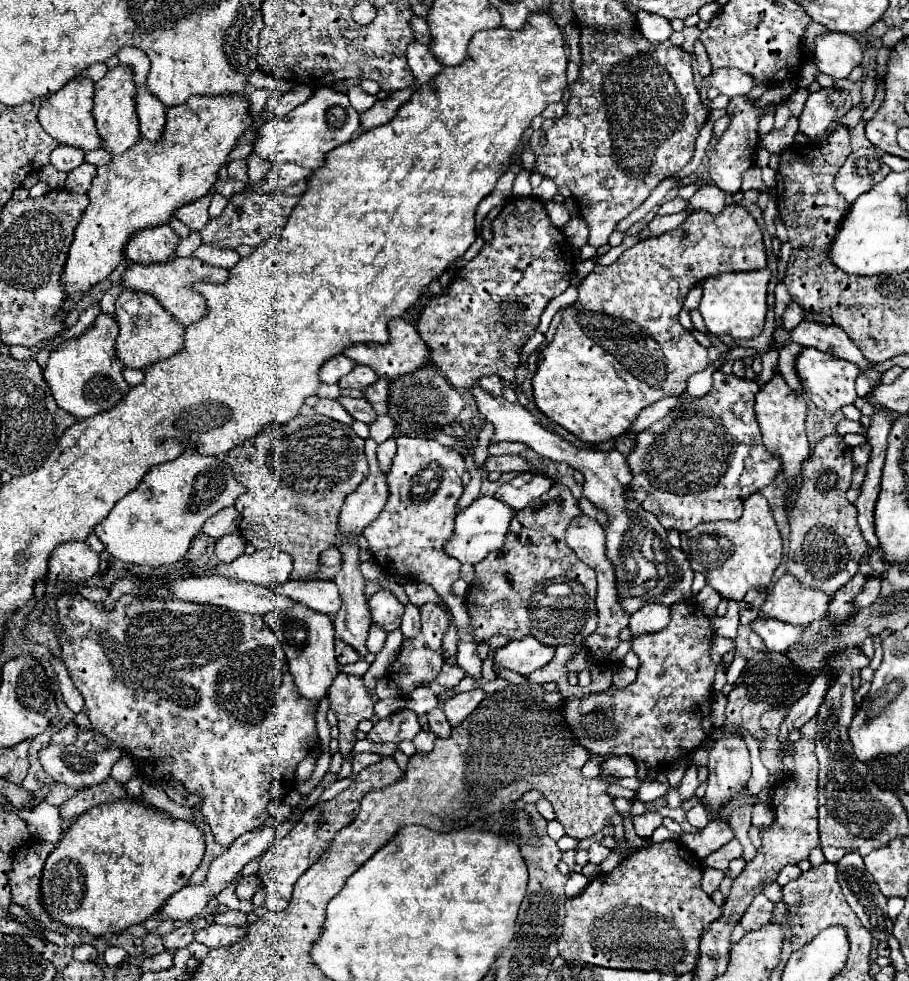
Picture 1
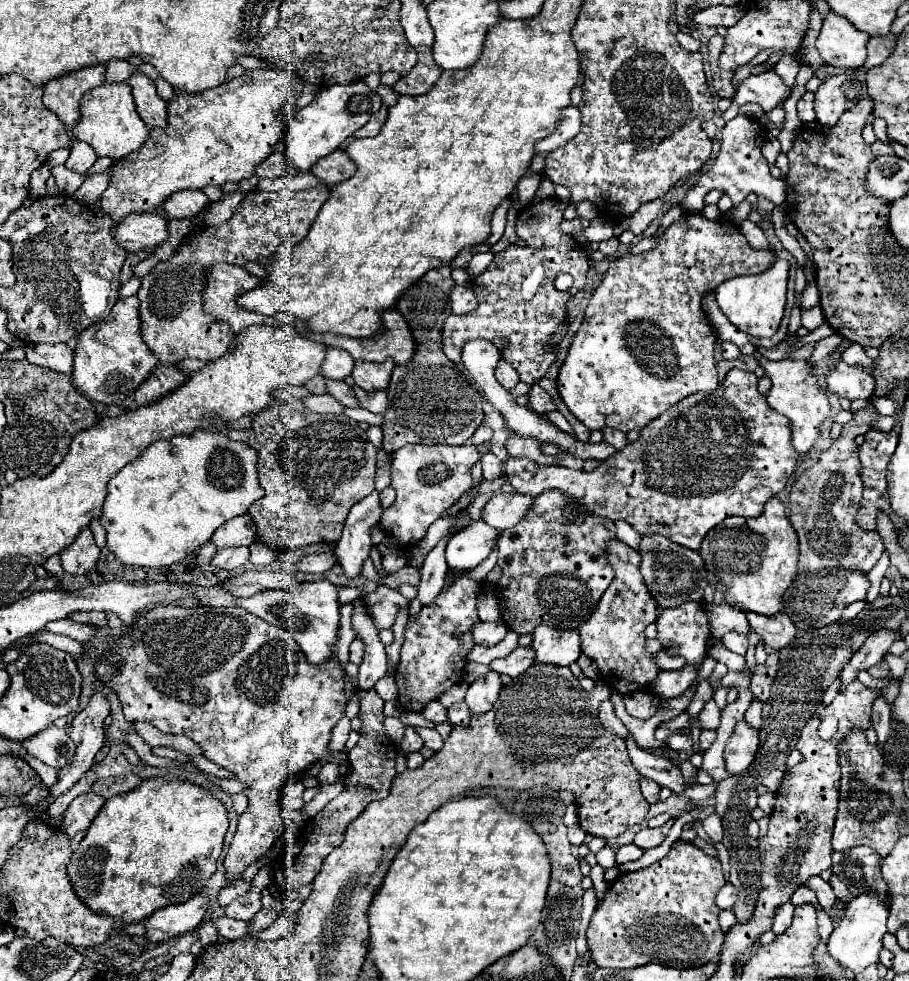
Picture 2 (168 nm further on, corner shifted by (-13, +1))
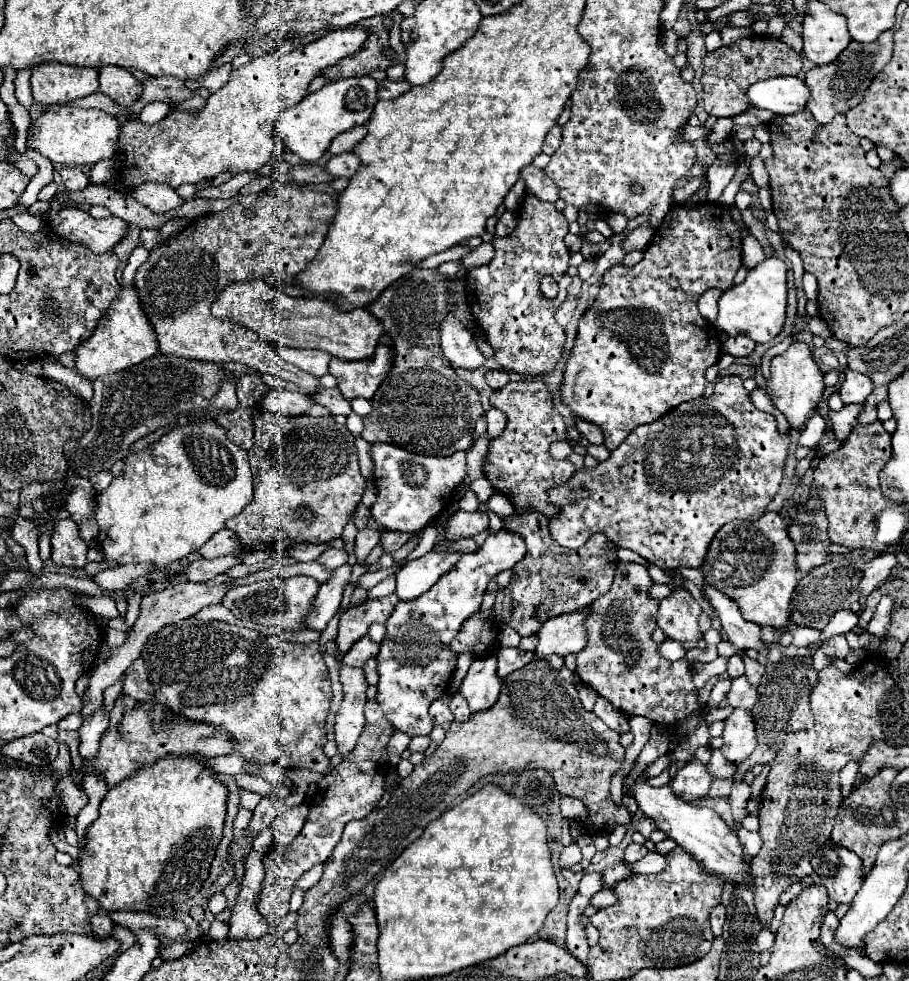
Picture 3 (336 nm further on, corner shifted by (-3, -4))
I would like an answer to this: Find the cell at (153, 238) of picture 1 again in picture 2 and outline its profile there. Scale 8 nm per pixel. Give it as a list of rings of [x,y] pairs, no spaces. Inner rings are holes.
[[[131,214],[115,226],[117,244],[127,252],[157,248],[169,238],[169,220],[159,214]]]

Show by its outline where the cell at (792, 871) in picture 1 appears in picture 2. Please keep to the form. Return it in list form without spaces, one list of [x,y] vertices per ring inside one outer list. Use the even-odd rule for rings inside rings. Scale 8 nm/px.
[[[813,876],[813,878],[809,878],[809,880],[805,882],[805,886],[807,886],[807,888],[811,888],[811,890],[817,894],[819,904],[821,904],[821,906],[823,906],[823,910],[829,914],[829,910],[831,910],[833,902],[835,902],[833,888],[831,888],[831,886],[821,878],[821,876]]]

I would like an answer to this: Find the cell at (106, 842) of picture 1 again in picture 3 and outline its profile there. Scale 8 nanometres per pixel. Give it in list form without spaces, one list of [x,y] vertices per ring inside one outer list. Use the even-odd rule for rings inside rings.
[[[179,755],[179,757],[169,757],[169,759],[167,757],[157,759],[153,765],[145,765],[139,771],[135,771],[129,779],[117,783],[103,797],[103,801],[99,805],[99,817],[87,829],[87,843],[81,851],[83,855],[81,855],[81,863],[79,863],[79,875],[81,875],[85,893],[91,895],[105,911],[135,911],[135,913],[145,911],[145,913],[153,913],[153,915],[161,915],[161,917],[175,913],[179,905],[187,903],[201,891],[203,881],[209,877],[211,861],[213,861],[213,857],[217,853],[217,845],[223,837],[223,823],[225,823],[225,815],[227,815],[227,807],[225,807],[227,797],[229,797],[227,785],[223,785],[215,777],[215,771],[205,765],[205,759],[199,759],[197,755]]]

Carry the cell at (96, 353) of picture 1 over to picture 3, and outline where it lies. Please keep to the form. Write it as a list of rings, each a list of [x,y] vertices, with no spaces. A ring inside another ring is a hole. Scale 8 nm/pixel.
[[[121,285],[119,295],[111,301],[109,309],[99,319],[93,335],[77,347],[75,363],[77,363],[77,371],[83,377],[97,379],[101,375],[123,371],[127,367],[141,363],[143,359],[153,357],[157,353],[157,349],[159,349],[159,343],[157,343],[155,331],[151,329],[151,323],[147,321],[143,309],[141,309],[135,285],[129,285],[129,287]]]

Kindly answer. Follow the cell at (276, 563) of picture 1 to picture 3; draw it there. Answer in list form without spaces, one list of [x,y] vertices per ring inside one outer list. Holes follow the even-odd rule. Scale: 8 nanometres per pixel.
[[[329,549],[317,561],[323,563],[325,567],[329,567],[329,569],[337,569],[339,565],[347,563],[347,557],[349,557],[349,553],[345,549]]]

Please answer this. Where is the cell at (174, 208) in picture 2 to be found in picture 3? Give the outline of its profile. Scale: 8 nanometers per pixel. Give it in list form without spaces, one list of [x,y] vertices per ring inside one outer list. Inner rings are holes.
[[[143,183],[129,195],[149,207],[153,213],[167,213],[183,203],[183,199],[175,193],[175,189],[167,187],[167,183]]]

